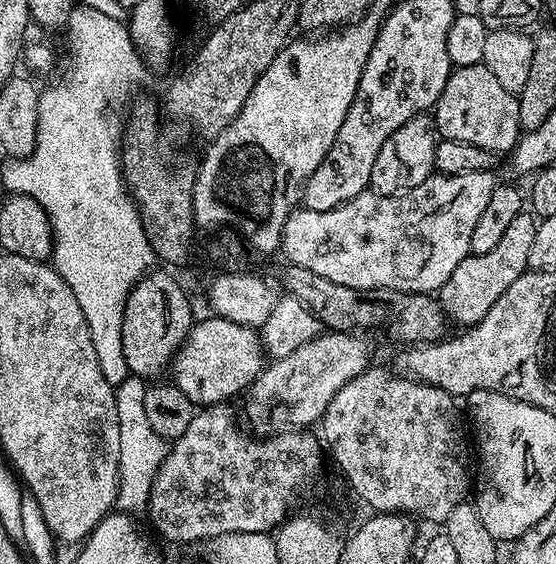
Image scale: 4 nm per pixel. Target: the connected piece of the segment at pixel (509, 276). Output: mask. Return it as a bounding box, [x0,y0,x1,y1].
[439,212,538,328]

